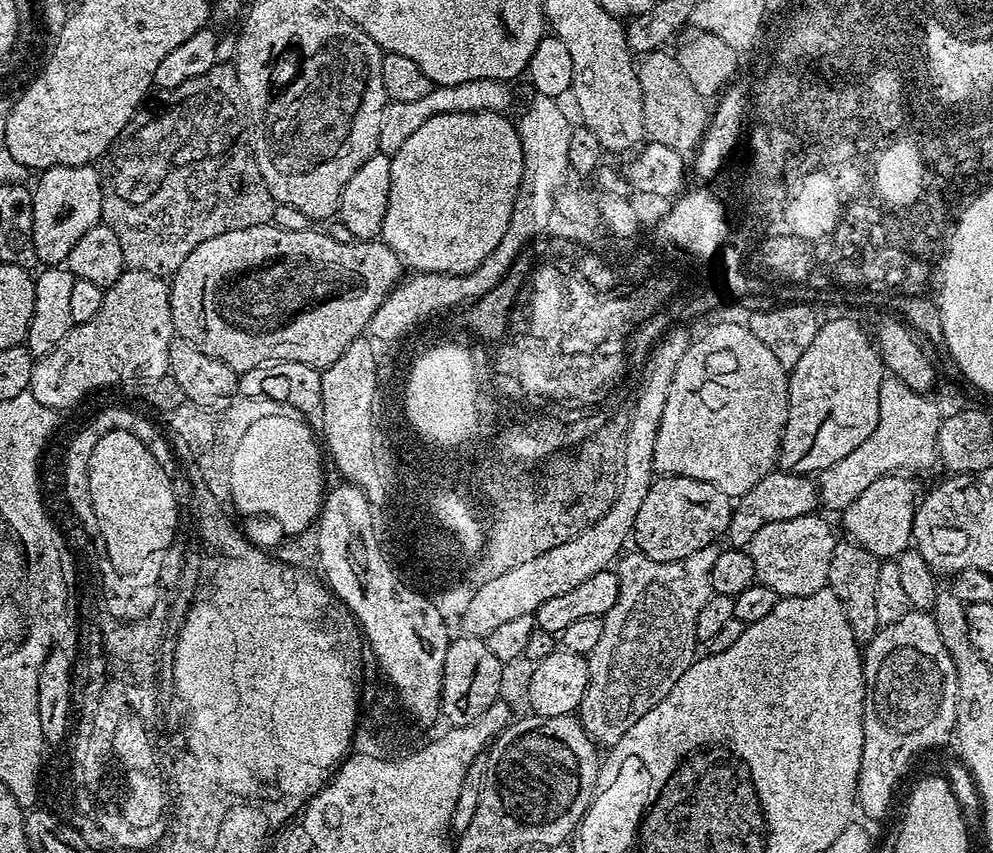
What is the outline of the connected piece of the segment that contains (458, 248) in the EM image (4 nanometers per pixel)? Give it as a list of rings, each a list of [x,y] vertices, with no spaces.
[[[450,112],[438,114],[406,142],[390,159],[390,198],[386,206],[383,243],[393,248],[411,269],[467,276],[474,272],[502,241],[510,224],[516,195],[523,180],[523,146],[517,125],[499,112]]]

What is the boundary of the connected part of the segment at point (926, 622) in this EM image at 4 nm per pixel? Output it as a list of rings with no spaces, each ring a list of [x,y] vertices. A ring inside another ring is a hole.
[[[909,610],[893,624],[885,624],[862,652],[864,662],[864,717],[862,756],[856,778],[856,802],[872,820],[880,820],[892,804],[896,783],[919,752],[936,748],[953,739],[956,725],[956,671],[946,646],[938,638],[938,626],[931,611]],[[920,664],[933,664],[948,676],[920,676]]]

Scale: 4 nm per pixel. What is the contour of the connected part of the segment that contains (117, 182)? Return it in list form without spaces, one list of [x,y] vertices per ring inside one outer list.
[[[218,62],[206,74],[159,95],[152,105],[141,107],[106,153],[102,220],[118,234],[122,258],[131,271],[171,278],[202,242],[230,230],[272,223],[277,203],[256,161],[248,102],[231,63]]]

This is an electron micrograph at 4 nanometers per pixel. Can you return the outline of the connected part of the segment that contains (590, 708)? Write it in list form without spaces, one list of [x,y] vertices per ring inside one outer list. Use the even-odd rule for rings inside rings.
[[[632,550],[629,556],[621,555],[618,560],[618,565],[615,569],[616,579],[619,581],[620,589],[616,594],[616,601],[610,606],[608,612],[604,613],[602,617],[602,634],[598,637],[598,642],[594,645],[594,650],[588,653],[586,659],[588,661],[588,681],[586,682],[586,694],[582,698],[580,707],[578,709],[578,719],[580,724],[586,730],[586,734],[591,738],[593,744],[597,746],[611,746],[619,742],[622,734],[626,734],[626,730],[630,726],[634,726],[634,722],[638,722],[638,718],[642,718],[642,714],[646,714],[657,704],[662,698],[666,698],[668,689],[680,675],[684,673],[684,669],[692,663],[694,653],[692,651],[698,647],[696,639],[696,618],[698,610],[702,610],[702,606],[706,606],[708,597],[713,595],[712,583],[709,578],[709,567],[706,567],[706,560],[704,564],[703,551],[690,554],[684,560],[675,560],[675,562],[654,562],[649,560],[647,556],[641,554],[639,551]]]

